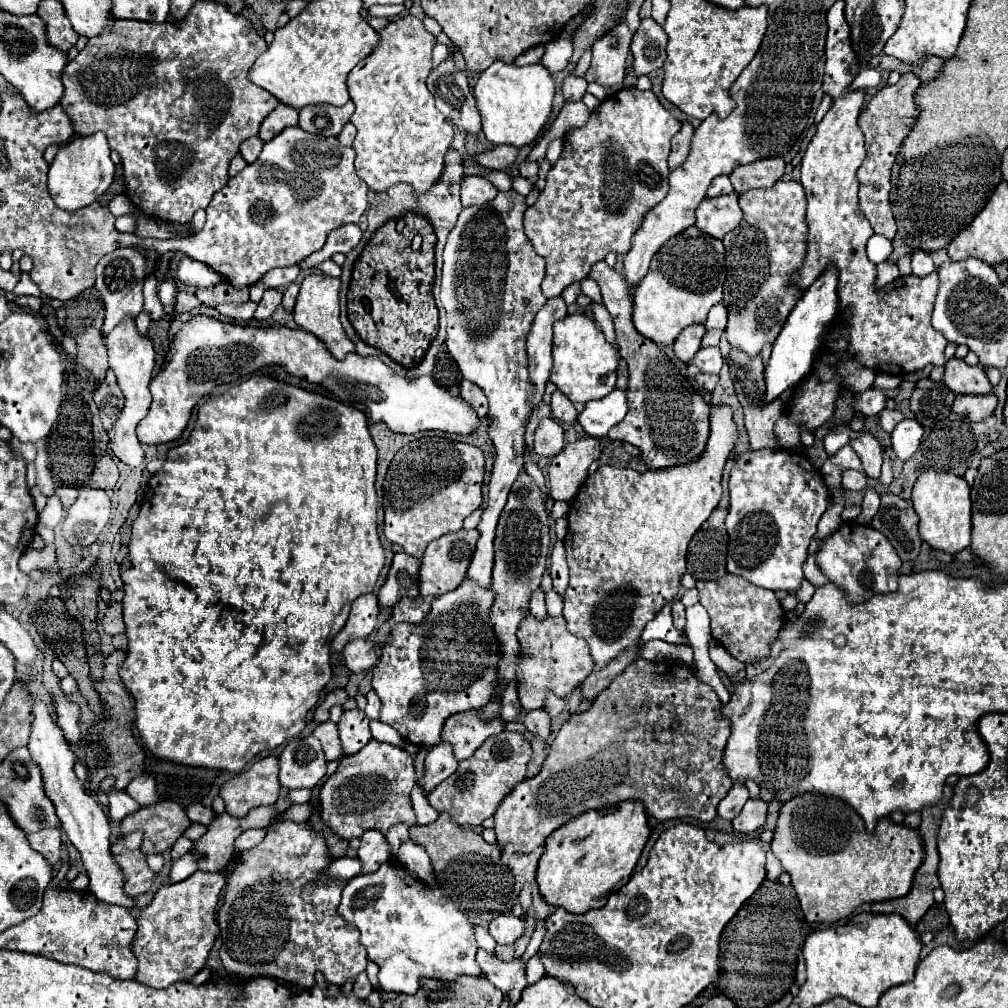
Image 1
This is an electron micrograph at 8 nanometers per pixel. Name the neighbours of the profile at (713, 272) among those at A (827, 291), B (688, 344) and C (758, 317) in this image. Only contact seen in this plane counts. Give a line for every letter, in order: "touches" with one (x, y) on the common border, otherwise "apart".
A: apart
B: touches (685, 328)
C: touches (725, 251)

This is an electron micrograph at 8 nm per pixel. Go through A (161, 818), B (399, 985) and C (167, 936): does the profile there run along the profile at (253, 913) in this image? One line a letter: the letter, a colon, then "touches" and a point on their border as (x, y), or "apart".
A: apart
B: touches (340, 913)
C: touches (218, 924)

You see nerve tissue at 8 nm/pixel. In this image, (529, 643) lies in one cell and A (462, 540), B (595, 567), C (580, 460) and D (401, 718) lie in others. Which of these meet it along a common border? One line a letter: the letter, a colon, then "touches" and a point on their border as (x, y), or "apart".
A: apart
B: touches (581, 637)
C: apart
D: touches (520, 703)

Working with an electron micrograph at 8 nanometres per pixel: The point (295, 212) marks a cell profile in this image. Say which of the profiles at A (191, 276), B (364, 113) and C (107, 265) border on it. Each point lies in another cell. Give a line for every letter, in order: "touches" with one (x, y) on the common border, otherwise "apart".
A: touches (206, 264)
B: touches (355, 168)
C: touches (138, 249)

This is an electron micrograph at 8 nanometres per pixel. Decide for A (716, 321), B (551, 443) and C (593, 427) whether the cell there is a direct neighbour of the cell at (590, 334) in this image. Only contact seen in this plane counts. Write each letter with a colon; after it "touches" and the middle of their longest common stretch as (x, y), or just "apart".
A: apart
B: apart
C: touches (602, 397)

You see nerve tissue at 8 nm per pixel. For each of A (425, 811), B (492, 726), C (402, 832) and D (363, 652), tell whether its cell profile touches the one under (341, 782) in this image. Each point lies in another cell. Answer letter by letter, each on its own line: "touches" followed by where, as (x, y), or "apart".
A: touches (411, 804)
B: apart
C: touches (396, 823)
D: apart

